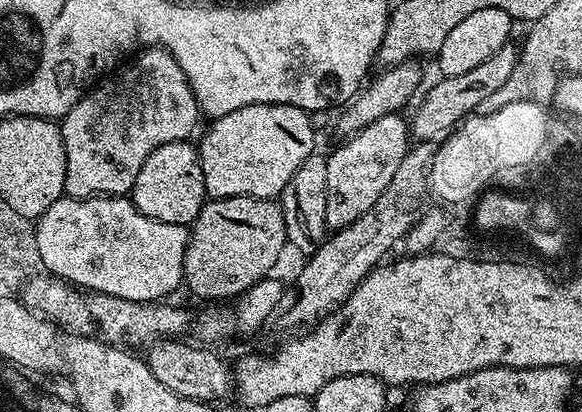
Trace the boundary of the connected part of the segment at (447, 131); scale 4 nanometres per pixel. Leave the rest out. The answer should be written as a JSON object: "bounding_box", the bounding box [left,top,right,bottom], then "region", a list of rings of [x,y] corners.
{"bounding_box":[412,44,519,143],"region":[[[507,44],[500,48],[484,64],[479,64],[472,68],[472,72],[464,72],[464,76],[452,76],[451,78],[439,77],[438,83],[427,92],[421,95],[422,103],[418,106],[418,111],[412,118],[412,134],[418,142],[441,143],[443,139],[449,137],[452,131],[469,115],[473,115],[480,100],[487,98],[496,89],[503,87],[508,76],[512,75],[512,70],[516,67],[519,47],[514,44]]]}

